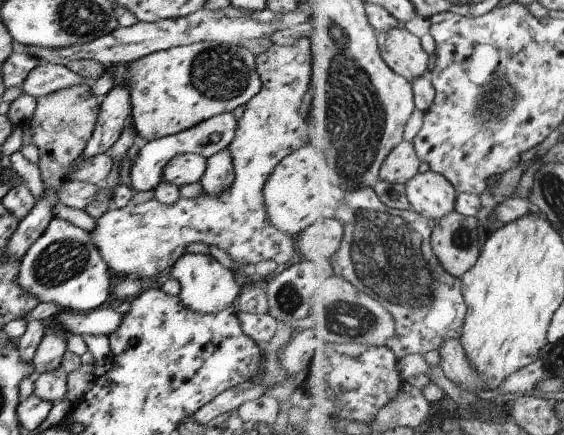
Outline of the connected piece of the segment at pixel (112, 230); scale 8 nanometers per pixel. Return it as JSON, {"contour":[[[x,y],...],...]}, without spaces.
{"contour":[[[307,35],[299,36],[290,46],[278,46],[271,44],[270,47],[267,47],[263,53],[260,53],[254,57],[254,68],[258,73],[260,79],[260,88],[259,91],[243,106],[243,113],[241,117],[236,121],[236,127],[234,129],[234,136],[232,140],[227,145],[226,150],[231,156],[232,168],[234,171],[234,178],[232,184],[228,187],[226,192],[219,194],[218,196],[211,197],[203,193],[195,199],[182,199],[179,198],[175,203],[169,204],[160,204],[157,200],[152,199],[141,204],[133,204],[131,201],[125,204],[122,208],[111,210],[108,209],[100,217],[95,219],[95,225],[92,227],[92,230],[89,232],[91,243],[97,248],[98,254],[101,256],[101,259],[106,263],[106,266],[111,271],[111,274],[119,273],[119,275],[125,275],[126,277],[131,277],[132,279],[140,279],[141,277],[151,277],[155,273],[161,273],[163,269],[171,267],[173,262],[176,262],[176,259],[179,259],[181,254],[184,254],[185,245],[187,243],[204,243],[205,245],[214,245],[222,249],[229,255],[233,263],[237,262],[241,264],[242,267],[248,266],[251,268],[258,261],[275,261],[276,265],[287,265],[289,259],[294,255],[297,255],[295,251],[295,243],[293,237],[275,229],[266,218],[266,213],[264,212],[264,203],[262,200],[262,187],[263,184],[267,181],[268,175],[273,171],[273,168],[282,157],[289,155],[292,151],[303,147],[305,144],[310,143],[317,136],[311,127],[310,123],[305,123],[304,119],[298,114],[299,102],[302,101],[303,92],[307,89],[307,84],[309,83],[309,78],[312,75],[312,67],[310,63],[310,41],[308,40]]]}

